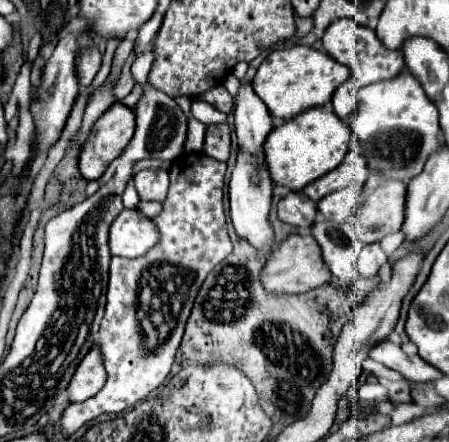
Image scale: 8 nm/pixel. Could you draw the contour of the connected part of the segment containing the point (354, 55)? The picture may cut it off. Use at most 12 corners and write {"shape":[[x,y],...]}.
{"shape":[[349,18],[329,25],[323,49],[347,65],[333,111],[349,119],[361,87],[405,69],[399,51]]}

